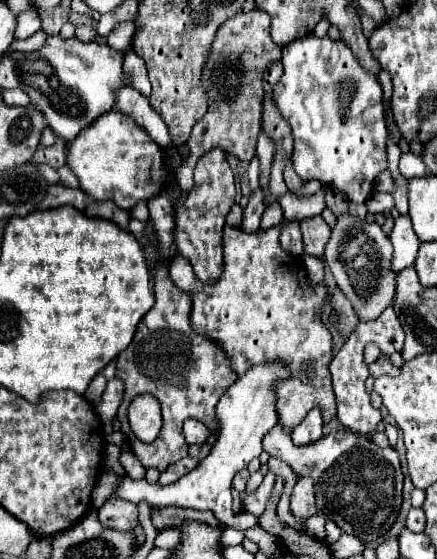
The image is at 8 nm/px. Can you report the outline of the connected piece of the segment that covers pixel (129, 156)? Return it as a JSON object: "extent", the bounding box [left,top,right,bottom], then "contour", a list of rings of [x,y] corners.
{"extent":[66,110,168,210],"contour":[[[118,110],[100,116],[66,146],[66,166],[76,174],[84,194],[92,200],[112,200],[124,210],[130,210],[138,200],[150,200],[168,182],[166,164],[162,170],[160,148],[152,142],[146,130]]]}

